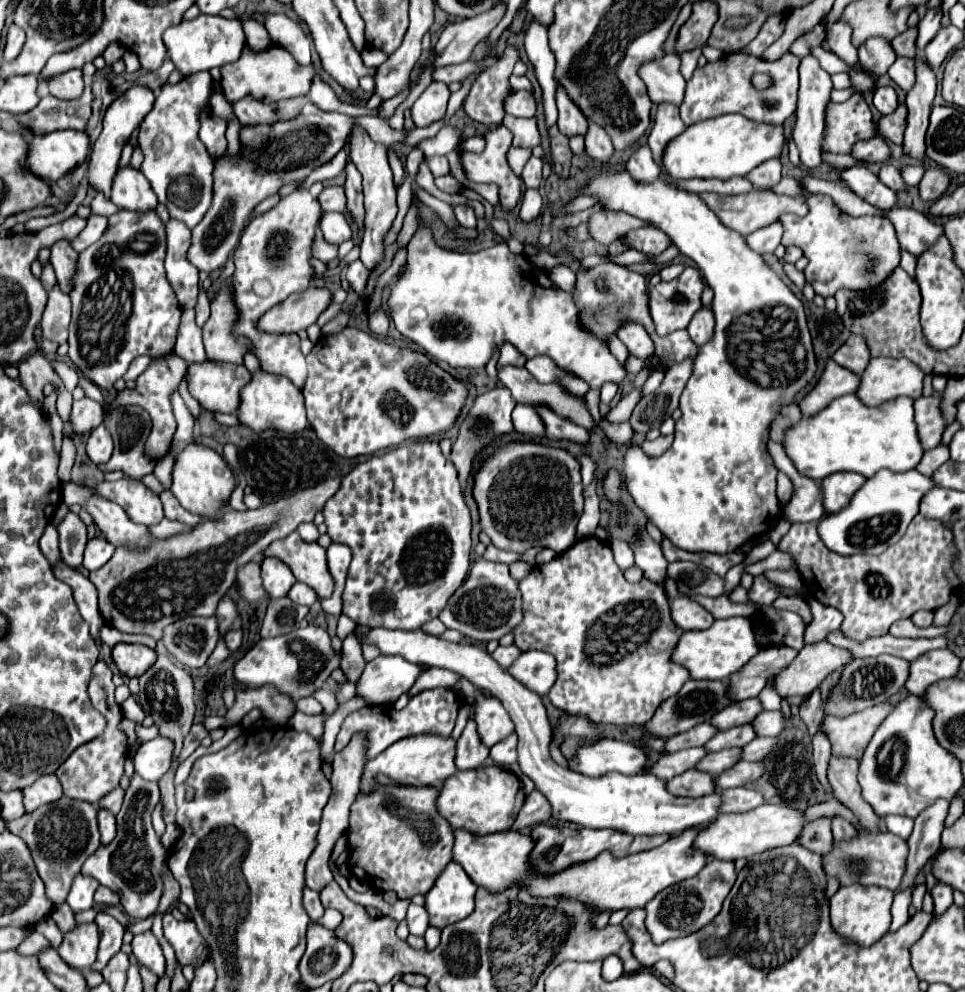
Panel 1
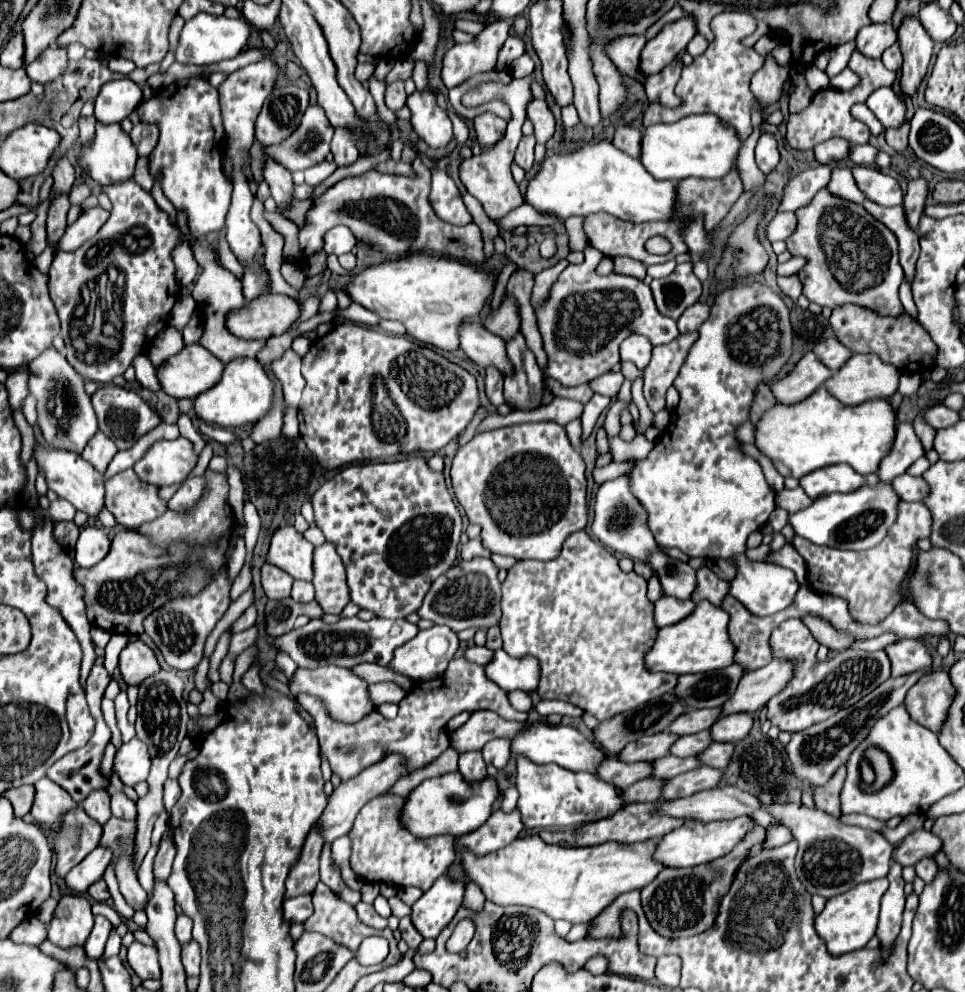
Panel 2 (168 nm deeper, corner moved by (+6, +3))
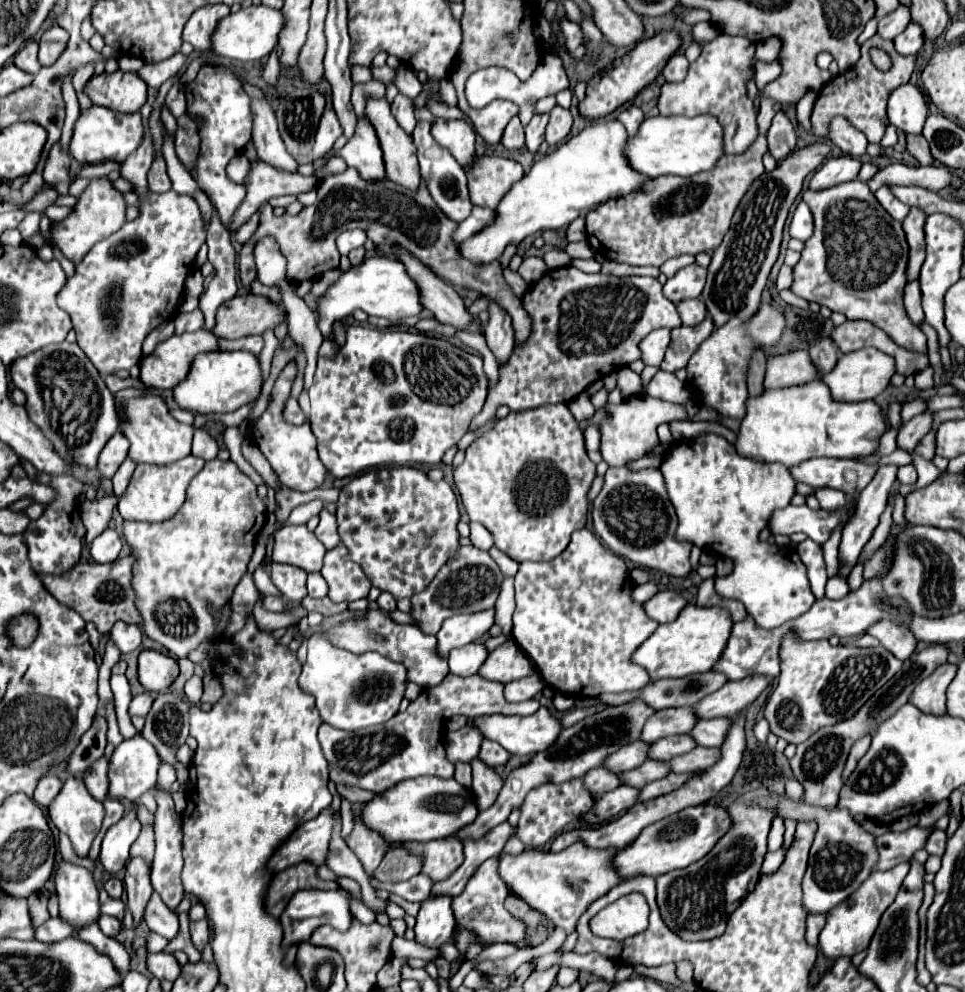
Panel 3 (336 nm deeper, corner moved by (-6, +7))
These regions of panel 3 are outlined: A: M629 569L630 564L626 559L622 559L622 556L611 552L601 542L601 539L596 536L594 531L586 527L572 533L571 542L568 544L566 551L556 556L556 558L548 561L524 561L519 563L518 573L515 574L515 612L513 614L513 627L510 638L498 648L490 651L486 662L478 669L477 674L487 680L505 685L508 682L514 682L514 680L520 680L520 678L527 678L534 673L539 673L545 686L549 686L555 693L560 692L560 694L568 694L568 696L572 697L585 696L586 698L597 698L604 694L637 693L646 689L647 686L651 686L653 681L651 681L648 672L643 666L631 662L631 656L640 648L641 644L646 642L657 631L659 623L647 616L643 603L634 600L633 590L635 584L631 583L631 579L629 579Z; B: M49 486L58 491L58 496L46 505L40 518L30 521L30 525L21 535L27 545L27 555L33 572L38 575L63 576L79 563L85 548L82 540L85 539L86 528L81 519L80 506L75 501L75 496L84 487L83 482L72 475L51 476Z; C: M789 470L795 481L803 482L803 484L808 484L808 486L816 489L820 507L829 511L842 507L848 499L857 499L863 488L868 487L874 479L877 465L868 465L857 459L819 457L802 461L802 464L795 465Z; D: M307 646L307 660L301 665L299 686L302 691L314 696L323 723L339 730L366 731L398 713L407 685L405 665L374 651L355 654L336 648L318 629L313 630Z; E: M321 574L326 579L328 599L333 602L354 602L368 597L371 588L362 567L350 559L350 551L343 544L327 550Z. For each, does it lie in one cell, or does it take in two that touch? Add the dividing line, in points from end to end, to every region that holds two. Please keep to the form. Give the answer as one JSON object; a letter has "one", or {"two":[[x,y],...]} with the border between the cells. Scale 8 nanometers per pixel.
{"A":{"two":[[510,638],[532,660],[537,672]]},"B":"one","C":{"two":[[816,490],[821,487],[832,487],[841,491],[849,498]]},"D":"one","E":"one"}

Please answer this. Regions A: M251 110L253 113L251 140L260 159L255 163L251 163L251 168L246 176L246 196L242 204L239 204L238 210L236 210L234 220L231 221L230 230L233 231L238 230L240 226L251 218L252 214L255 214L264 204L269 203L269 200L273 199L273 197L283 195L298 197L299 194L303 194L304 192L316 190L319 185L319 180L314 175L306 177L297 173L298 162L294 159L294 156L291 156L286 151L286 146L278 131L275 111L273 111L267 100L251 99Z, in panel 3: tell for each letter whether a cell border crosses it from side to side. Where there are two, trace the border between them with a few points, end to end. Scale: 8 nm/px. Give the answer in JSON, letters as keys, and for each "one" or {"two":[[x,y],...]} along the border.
{"A":{"two":[[260,159],[278,169],[296,173]]}}

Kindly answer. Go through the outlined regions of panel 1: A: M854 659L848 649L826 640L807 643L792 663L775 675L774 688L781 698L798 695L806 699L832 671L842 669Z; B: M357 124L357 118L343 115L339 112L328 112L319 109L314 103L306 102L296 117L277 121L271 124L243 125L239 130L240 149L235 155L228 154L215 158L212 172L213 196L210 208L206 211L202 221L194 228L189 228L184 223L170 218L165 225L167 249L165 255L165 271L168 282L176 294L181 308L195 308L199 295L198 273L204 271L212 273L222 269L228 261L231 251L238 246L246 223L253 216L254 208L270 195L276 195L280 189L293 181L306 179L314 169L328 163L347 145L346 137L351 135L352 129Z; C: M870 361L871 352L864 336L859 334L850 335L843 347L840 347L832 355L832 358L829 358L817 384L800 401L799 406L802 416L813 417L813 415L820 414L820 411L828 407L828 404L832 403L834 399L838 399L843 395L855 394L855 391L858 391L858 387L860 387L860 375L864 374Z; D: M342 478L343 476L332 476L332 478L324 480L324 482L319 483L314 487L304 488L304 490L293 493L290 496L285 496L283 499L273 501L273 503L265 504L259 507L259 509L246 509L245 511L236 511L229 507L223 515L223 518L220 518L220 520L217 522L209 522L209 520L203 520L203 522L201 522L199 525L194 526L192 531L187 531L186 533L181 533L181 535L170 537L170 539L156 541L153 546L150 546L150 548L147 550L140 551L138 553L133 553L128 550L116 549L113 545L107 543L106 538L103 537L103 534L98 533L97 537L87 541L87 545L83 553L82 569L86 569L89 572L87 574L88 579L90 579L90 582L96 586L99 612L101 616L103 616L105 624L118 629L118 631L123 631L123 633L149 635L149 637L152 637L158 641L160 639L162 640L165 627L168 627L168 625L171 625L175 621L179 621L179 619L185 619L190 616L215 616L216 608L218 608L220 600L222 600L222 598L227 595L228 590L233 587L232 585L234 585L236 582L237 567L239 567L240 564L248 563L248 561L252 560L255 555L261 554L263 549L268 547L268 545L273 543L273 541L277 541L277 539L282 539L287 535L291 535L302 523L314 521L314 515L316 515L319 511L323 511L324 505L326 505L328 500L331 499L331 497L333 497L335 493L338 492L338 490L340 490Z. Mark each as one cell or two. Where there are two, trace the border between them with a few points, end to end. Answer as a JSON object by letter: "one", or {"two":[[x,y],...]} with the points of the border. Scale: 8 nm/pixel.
{"A":"one","B":{"two":[[191,228],[190,244],[186,257],[198,272]]},"C":{"two":[[831,358],[845,368],[859,375]]},"D":{"two":[[116,549],[105,563],[96,570],[89,572]]}}

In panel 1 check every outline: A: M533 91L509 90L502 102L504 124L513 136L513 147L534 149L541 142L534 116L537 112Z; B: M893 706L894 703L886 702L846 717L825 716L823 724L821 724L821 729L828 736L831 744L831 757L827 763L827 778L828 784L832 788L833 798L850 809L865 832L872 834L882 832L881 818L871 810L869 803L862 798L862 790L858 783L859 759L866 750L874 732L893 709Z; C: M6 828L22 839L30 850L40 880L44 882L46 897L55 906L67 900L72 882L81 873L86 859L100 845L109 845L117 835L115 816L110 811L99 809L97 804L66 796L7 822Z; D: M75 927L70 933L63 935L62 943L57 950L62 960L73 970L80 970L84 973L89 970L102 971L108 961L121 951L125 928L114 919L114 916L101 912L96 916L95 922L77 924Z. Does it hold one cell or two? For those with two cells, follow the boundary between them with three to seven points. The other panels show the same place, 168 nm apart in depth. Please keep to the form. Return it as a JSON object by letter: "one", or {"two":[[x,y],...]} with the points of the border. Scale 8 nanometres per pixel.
{"A":{"two":[[505,114],[519,117],[533,118]]},"B":{"two":[[831,754],[836,754],[840,757],[848,755],[858,760]]},"C":{"two":[[99,809],[96,817],[101,844]]},"D":{"two":[[95,922],[98,943],[92,969]]}}

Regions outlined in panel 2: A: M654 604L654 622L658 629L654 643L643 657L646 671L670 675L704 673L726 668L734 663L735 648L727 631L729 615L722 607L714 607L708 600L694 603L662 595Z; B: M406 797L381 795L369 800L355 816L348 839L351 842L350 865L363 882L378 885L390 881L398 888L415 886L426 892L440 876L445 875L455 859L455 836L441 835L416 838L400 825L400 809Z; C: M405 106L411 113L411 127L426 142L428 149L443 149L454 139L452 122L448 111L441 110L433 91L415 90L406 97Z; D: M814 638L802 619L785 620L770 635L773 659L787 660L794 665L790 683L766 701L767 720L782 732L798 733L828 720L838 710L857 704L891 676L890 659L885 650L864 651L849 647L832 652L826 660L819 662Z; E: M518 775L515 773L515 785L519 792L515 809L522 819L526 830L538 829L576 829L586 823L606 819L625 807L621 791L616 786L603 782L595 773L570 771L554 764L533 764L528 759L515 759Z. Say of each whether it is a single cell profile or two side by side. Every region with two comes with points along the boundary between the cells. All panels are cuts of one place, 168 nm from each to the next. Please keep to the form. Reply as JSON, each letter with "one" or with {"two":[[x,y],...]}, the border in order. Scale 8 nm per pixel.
{"A":{"two":[[696,603],[693,609],[683,618],[659,629]]},"B":"one","C":"one","D":"one","E":"one"}

